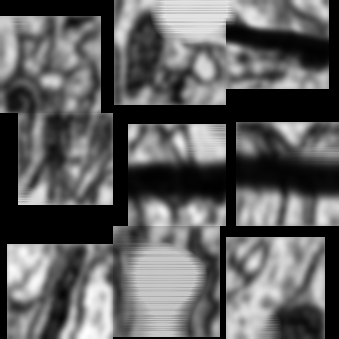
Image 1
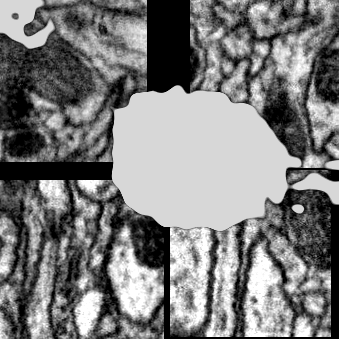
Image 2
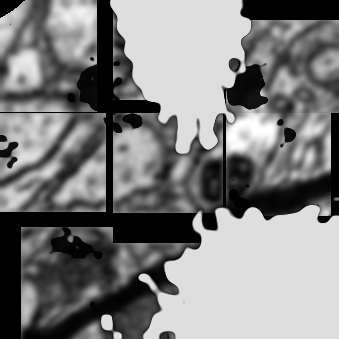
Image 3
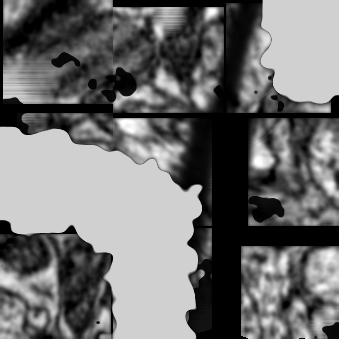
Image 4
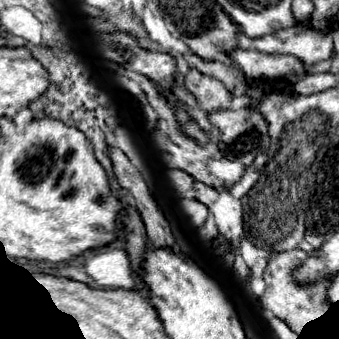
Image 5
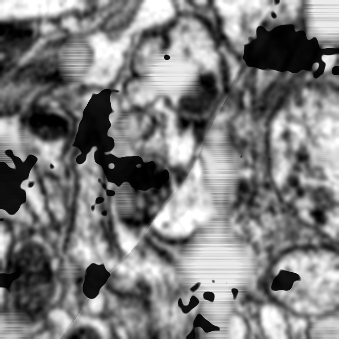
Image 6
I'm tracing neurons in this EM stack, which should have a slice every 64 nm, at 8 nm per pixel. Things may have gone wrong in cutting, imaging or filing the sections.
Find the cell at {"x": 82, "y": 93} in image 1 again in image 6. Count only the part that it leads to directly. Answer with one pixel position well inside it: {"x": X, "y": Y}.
{"x": 56, "y": 199}

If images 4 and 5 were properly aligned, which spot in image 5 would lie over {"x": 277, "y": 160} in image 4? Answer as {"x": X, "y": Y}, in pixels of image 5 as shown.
{"x": 109, "y": 136}

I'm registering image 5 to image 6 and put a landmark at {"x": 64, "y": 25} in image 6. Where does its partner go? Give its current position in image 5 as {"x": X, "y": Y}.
{"x": 286, "y": 251}

